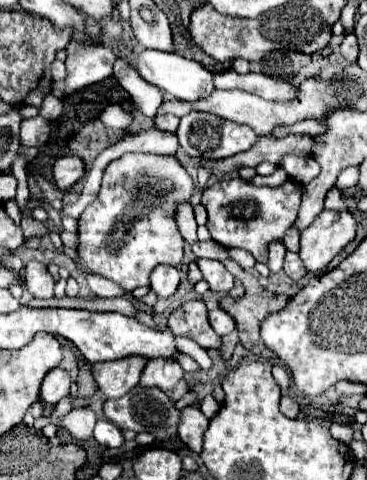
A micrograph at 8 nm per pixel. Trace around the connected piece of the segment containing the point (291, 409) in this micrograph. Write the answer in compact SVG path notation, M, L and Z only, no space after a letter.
M282 396L282 400L280 400L280 412L284 416L288 416L288 418L296 418L298 416L298 404L296 404L296 400L292 400L290 396Z

